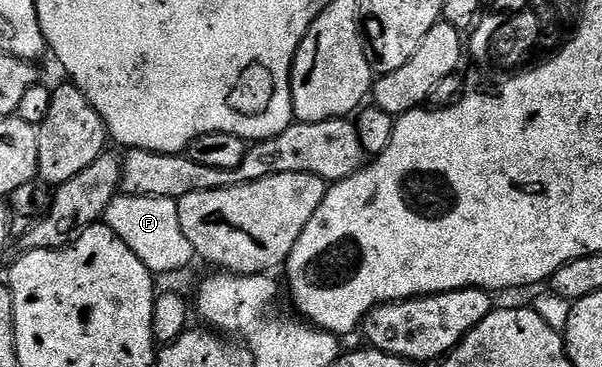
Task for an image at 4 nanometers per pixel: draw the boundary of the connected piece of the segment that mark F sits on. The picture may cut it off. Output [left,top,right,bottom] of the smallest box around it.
[105,196,197,275]

